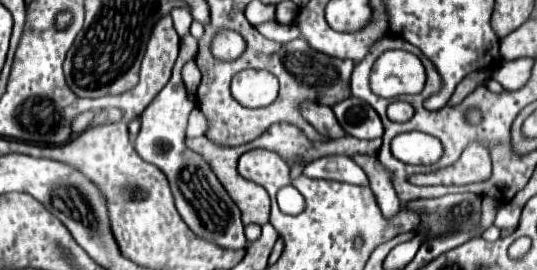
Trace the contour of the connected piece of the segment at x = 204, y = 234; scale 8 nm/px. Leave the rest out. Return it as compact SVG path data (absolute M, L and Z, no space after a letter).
M190 33L181 38L170 82L158 92L158 96L148 104L148 108L140 116L142 126L136 138L136 152L140 154L142 160L158 166L166 174L176 200L176 208L184 218L184 222L194 230L194 234L224 248L244 248L246 236L238 206L226 194L226 188L222 188L220 180L210 170L210 164L200 154L196 154L186 146L188 114L196 104L188 98L180 70L188 60L196 56L197 51L198 42Z

